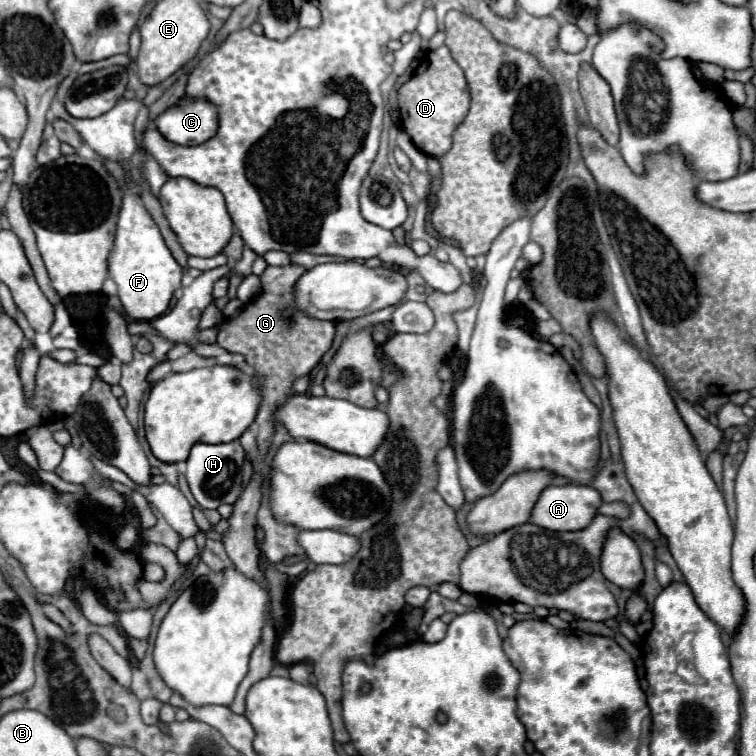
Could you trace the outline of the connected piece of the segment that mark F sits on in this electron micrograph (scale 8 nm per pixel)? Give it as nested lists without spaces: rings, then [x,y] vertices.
[[[122,160],[120,166],[124,172],[124,186],[122,186],[124,196],[122,196],[122,208],[120,208],[120,216],[118,216],[114,248],[108,258],[108,272],[110,272],[110,278],[118,286],[118,298],[122,302],[126,314],[132,320],[150,322],[168,310],[172,294],[180,286],[180,280],[184,276],[184,270],[172,258],[156,222],[144,208],[144,204],[140,200],[138,184],[132,178],[128,160]]]

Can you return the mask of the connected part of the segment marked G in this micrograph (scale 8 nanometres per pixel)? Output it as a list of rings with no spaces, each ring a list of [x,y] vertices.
[[[288,264],[288,266],[268,266],[262,280],[262,296],[258,300],[248,302],[244,310],[232,318],[232,322],[222,322],[218,330],[216,344],[228,352],[238,352],[246,358],[246,362],[256,370],[260,384],[262,384],[262,404],[260,412],[256,416],[256,440],[258,440],[258,452],[264,458],[268,454],[268,448],[274,438],[276,430],[276,410],[288,402],[292,396],[292,384],[308,376],[320,362],[320,358],[328,352],[334,340],[334,322],[312,318],[304,312],[300,312],[294,304],[294,292],[296,282],[306,272],[304,266]]]

